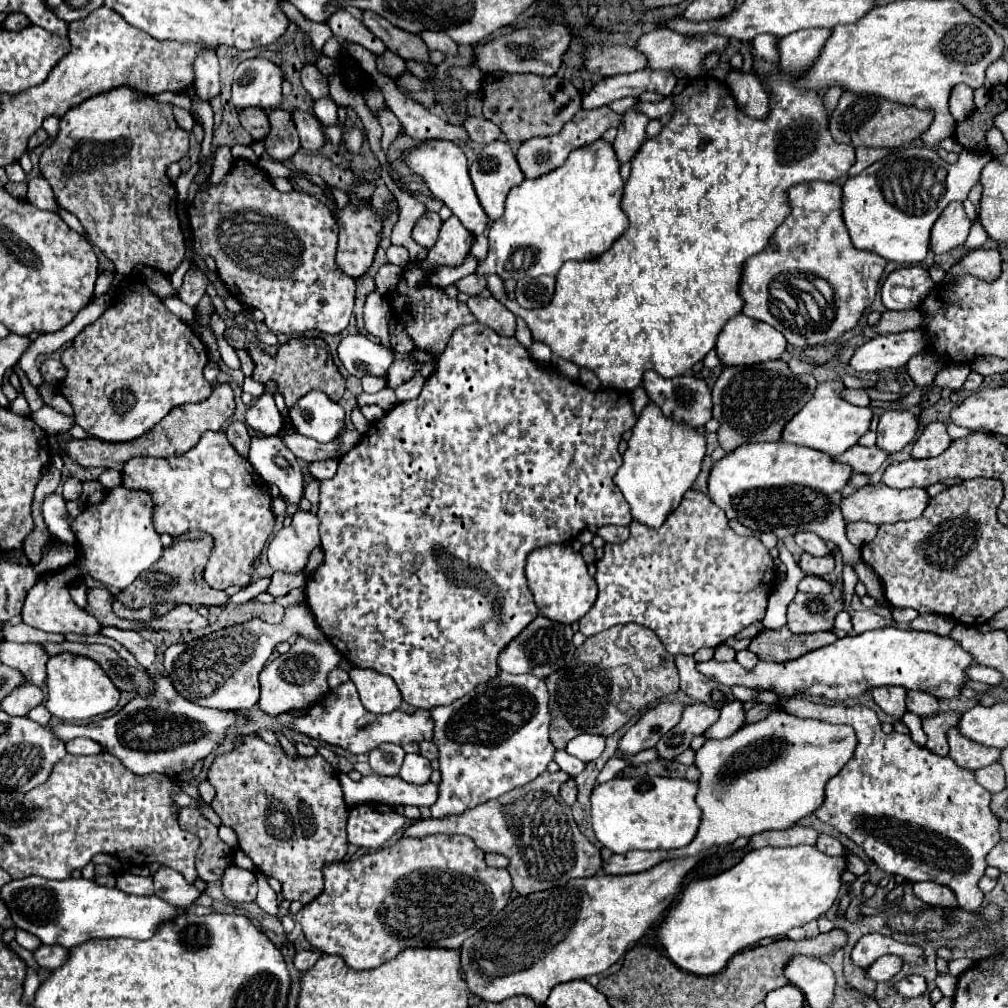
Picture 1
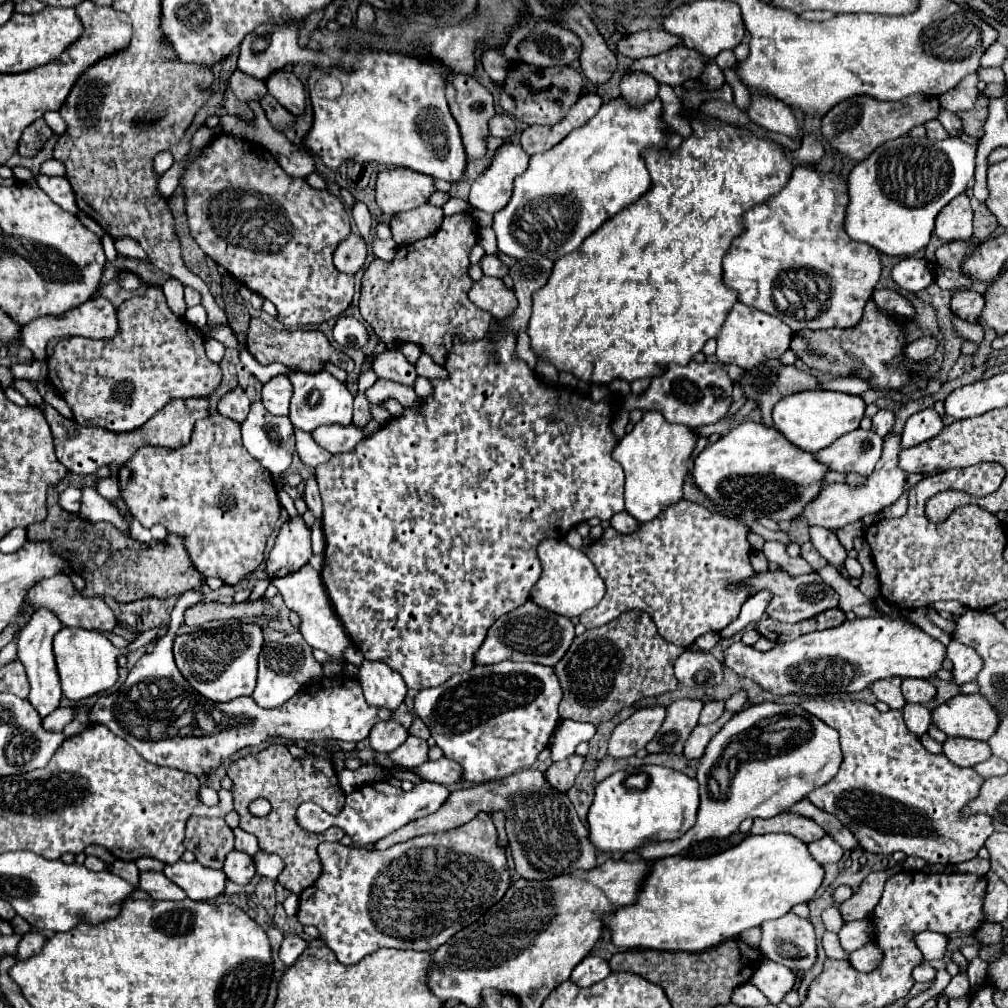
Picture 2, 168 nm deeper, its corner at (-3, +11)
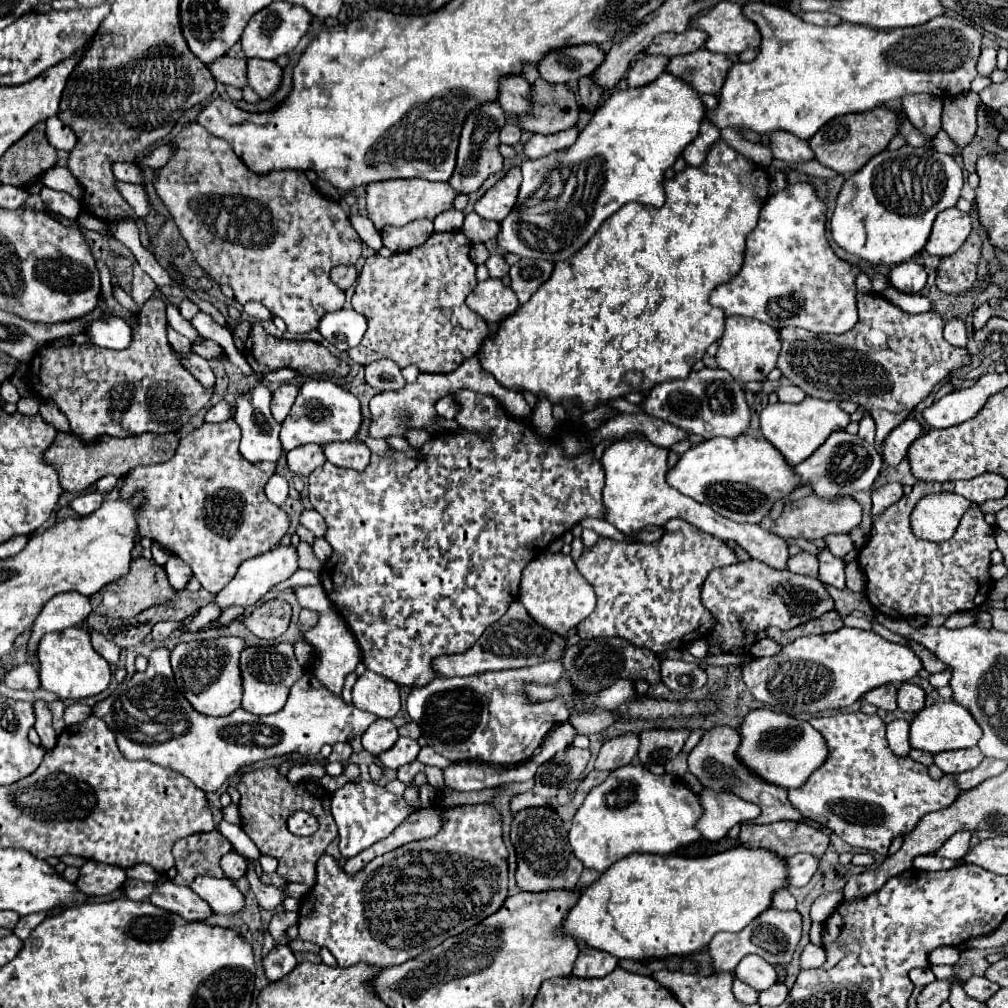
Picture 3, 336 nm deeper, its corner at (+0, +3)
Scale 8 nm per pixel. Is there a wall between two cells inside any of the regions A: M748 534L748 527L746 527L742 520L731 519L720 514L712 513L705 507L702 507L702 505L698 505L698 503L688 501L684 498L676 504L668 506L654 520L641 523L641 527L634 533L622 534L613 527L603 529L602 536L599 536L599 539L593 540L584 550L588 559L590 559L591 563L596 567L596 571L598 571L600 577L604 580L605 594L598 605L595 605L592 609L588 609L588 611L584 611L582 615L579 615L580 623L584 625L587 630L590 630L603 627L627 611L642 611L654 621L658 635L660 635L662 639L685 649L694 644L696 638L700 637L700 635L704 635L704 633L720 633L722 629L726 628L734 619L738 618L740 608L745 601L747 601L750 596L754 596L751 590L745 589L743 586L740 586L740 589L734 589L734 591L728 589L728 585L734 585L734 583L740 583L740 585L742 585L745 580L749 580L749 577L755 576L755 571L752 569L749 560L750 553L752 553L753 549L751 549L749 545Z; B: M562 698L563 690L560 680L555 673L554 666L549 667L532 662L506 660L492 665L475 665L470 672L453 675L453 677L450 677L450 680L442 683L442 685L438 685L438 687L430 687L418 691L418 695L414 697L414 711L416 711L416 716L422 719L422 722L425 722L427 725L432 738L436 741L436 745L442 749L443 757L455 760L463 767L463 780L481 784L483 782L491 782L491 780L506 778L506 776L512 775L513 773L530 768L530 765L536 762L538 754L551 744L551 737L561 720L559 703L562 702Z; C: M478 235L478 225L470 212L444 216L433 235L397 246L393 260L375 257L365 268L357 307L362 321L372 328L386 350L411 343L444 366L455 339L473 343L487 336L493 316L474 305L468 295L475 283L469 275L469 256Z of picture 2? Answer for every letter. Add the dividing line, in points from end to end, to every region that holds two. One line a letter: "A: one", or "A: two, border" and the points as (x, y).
A: one
B: one
C: one

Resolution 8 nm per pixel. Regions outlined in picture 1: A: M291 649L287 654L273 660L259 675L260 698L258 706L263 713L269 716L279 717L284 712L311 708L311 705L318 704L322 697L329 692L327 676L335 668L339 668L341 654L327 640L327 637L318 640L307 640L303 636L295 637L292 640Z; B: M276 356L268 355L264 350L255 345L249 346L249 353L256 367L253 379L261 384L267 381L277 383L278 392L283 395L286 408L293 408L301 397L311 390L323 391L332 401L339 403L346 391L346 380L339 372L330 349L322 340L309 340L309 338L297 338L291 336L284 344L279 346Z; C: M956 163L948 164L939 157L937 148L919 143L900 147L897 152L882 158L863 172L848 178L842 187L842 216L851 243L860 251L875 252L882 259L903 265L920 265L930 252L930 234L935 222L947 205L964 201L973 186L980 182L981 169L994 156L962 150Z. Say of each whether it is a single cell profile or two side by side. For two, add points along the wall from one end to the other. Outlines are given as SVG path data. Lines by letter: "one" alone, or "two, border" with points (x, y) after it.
A: one
B: one
C: one

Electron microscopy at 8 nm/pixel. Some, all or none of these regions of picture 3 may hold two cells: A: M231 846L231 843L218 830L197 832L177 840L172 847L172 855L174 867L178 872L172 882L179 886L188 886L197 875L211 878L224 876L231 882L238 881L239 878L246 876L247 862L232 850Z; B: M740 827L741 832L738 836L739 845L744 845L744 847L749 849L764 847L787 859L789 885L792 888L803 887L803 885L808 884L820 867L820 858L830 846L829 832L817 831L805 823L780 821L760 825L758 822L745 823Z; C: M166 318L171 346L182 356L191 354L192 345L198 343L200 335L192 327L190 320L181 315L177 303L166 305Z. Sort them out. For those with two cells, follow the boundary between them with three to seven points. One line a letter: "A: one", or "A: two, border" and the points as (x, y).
A: two, border (232, 850), (229, 850), (219, 860), (219, 866), (224, 875)
B: two, border (819, 858), (809, 852), (801, 851), (787, 859)
C: two, border (168, 326), (183, 334), (193, 343)

